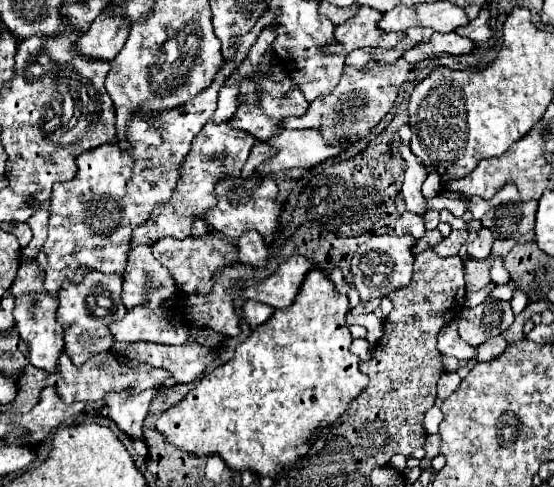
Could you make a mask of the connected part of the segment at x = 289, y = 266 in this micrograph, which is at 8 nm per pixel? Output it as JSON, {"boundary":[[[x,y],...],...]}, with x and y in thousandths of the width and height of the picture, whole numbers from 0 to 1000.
{"boundary":[[[525,526],[478,579],[460,583],[460,587],[439,595],[435,604],[446,616],[453,612],[464,620],[486,624],[500,637],[522,632],[525,620],[532,616],[532,608],[540,604],[540,591],[543,591],[554,559],[561,559],[565,550],[572,550],[572,542],[565,534],[554,534],[551,526]]]}

